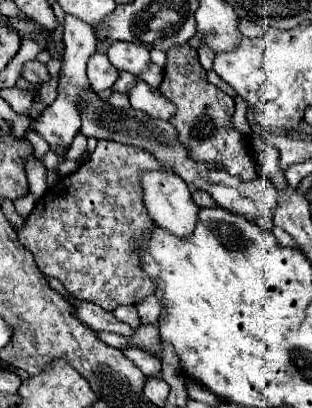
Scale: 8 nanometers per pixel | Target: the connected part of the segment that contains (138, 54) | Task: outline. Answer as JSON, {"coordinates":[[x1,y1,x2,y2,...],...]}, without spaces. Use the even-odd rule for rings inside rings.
{"coordinates":[[112,42,108,48,108,58,110,62,118,68,118,70,126,70,132,74,140,74,148,62,150,62,150,54,144,46,132,44,132,42]]}

